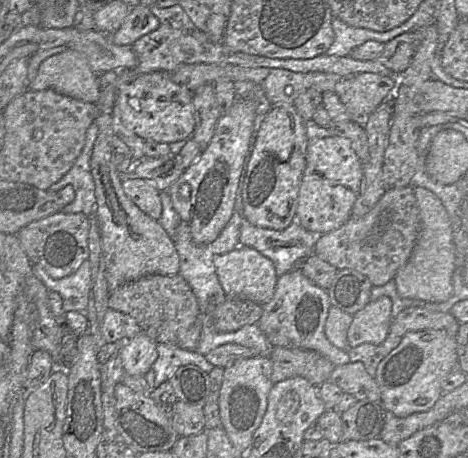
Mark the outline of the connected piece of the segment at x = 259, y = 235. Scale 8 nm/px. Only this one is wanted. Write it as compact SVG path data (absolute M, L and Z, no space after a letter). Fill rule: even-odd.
M242 172L239 177L239 182L235 198L235 211L241 216L239 246L247 246L256 249L262 255L266 256L275 266L276 274L283 274L300 267L300 263L313 253L315 243L318 239L318 234L310 232L303 228L294 218L290 225L283 230L274 230L262 228L251 224L244 216L242 189L246 172Z

